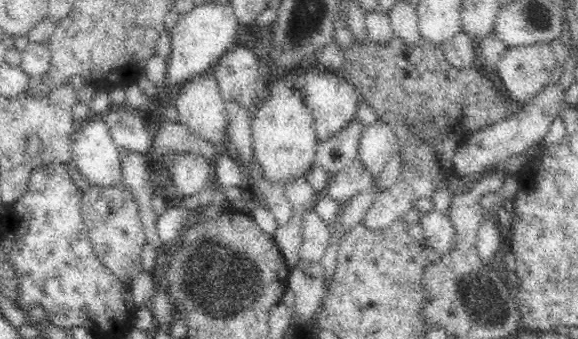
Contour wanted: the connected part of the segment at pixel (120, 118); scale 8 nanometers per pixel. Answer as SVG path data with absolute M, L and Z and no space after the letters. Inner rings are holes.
M124 106L114 107L102 116L102 120L111 133L115 146L120 151L130 151L147 156L151 137L148 134L148 120L138 118L135 112Z

